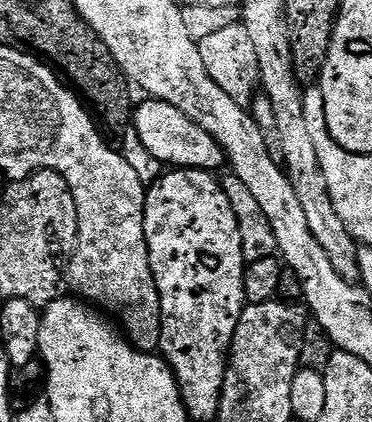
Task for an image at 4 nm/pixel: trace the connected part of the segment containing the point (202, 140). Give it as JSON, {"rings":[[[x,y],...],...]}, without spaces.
{"rings":[[[152,98],[144,99],[144,104],[134,109],[133,130],[137,138],[141,138],[141,146],[153,154],[159,163],[176,168],[200,168],[202,172],[214,173],[215,168],[224,166],[225,155],[221,145],[216,142],[212,134],[191,121],[169,102]]]}

